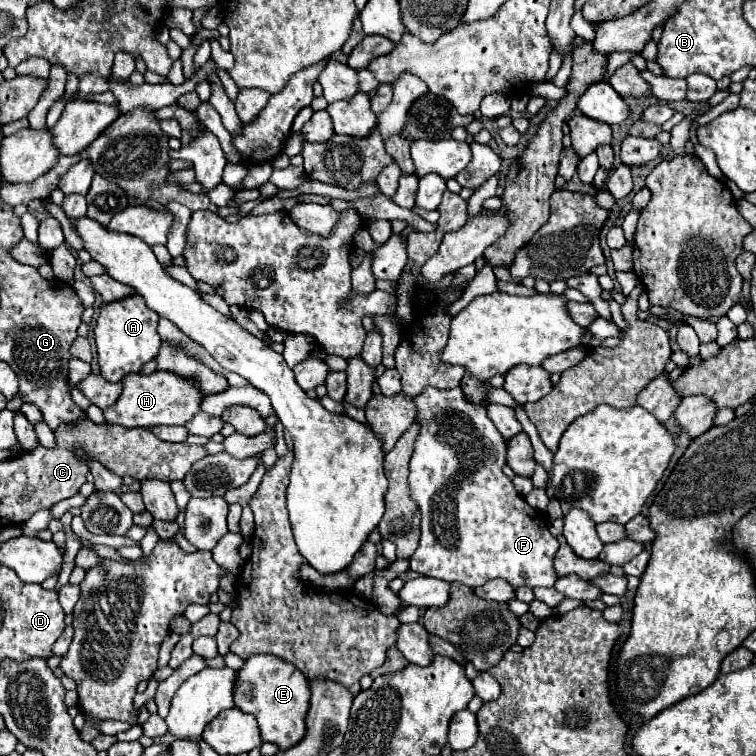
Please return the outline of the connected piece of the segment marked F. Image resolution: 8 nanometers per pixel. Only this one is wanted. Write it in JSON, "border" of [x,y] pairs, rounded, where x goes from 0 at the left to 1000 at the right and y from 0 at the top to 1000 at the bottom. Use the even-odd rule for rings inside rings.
{"border":[[[563,512],[545,530],[550,536],[548,557],[556,562],[556,570],[542,607],[540,644],[542,657],[550,663],[558,679],[558,710],[550,731],[542,739],[542,753],[563,763],[608,769],[624,779],[656,763],[672,769],[680,779],[730,776],[738,766],[730,737],[741,721],[725,702],[720,681],[701,671],[680,647],[677,634],[664,626],[664,618],[669,615],[669,583],[646,552],[643,538],[638,538],[638,533],[619,530],[611,512]]]}

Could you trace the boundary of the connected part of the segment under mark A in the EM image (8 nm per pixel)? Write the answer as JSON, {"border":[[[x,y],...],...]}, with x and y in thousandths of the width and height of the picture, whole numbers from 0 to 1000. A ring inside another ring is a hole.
{"border":[[[177,388],[167,396],[156,396],[151,401],[138,401],[132,406],[132,417],[127,422],[124,448],[130,462],[130,480],[135,496],[153,507],[169,493],[183,493],[190,480],[201,478],[212,462],[212,443],[206,438],[209,433],[209,414],[198,411],[193,406],[188,390]]]}

